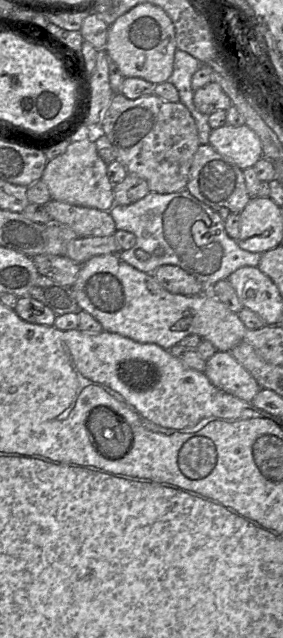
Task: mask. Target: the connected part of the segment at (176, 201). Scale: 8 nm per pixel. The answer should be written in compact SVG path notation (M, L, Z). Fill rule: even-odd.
M186 189L170 194L150 191L145 197L132 204L125 206L114 204L109 213L115 222L116 230L131 232L136 237L136 243L132 248L119 252L120 259L147 274L153 274L163 265L176 265L194 276L203 284L205 291L209 291L215 283L227 279L240 267L258 267L261 259L262 253L242 249L236 240L227 234L224 221L218 214Z

